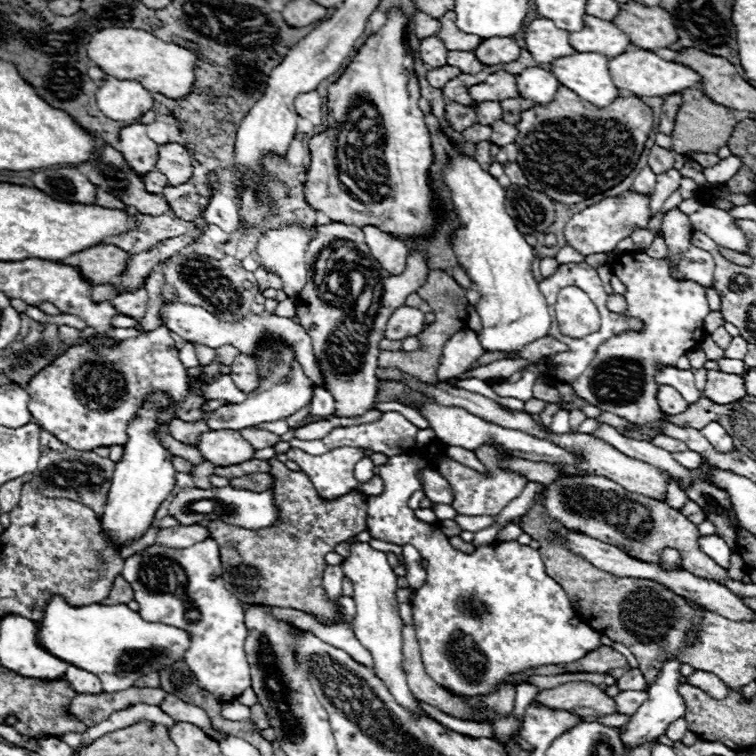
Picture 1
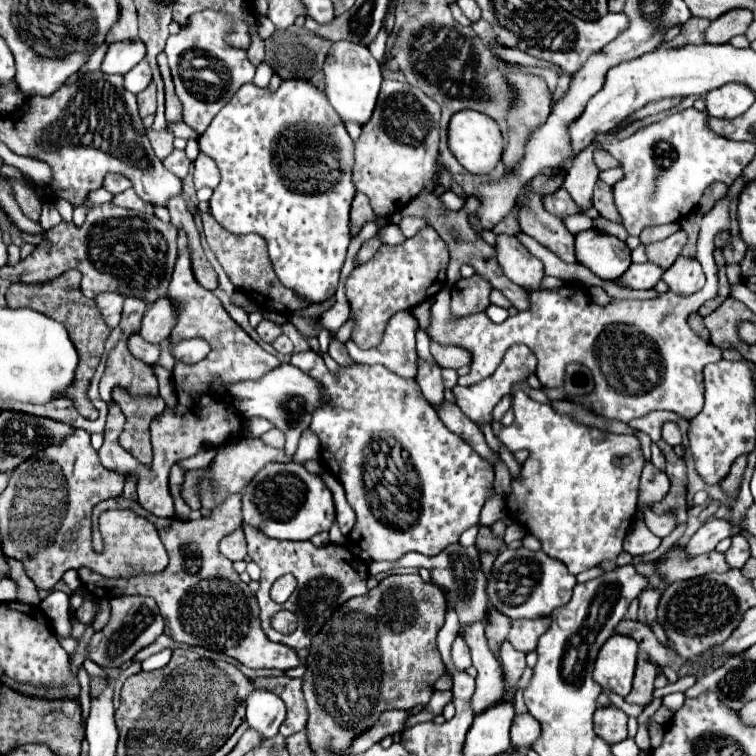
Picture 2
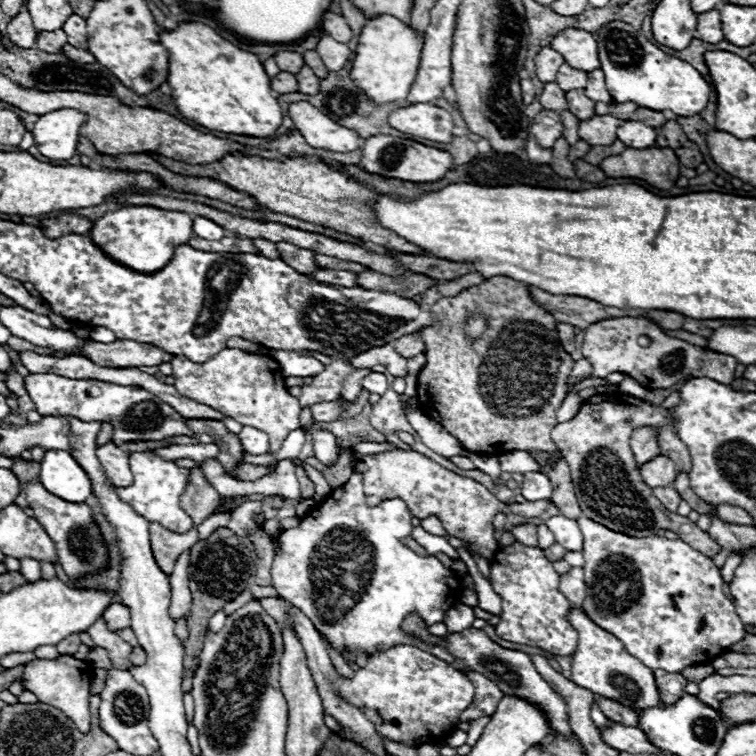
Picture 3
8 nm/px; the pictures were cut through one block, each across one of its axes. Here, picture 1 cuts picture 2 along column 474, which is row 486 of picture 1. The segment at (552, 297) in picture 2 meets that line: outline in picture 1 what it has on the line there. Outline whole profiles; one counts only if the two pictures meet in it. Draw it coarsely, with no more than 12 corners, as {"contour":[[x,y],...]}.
{"contour":[[350,446],[320,456],[288,450],[318,496],[336,500],[360,490],[378,496],[380,476],[354,478],[364,454]]}

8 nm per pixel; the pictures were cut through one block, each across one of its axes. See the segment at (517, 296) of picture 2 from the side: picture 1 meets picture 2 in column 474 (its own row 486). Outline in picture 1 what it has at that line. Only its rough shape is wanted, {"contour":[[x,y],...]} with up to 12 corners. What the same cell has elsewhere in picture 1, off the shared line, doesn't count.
{"contour":[[270,472],[232,478],[232,488],[264,492],[274,482]]}

